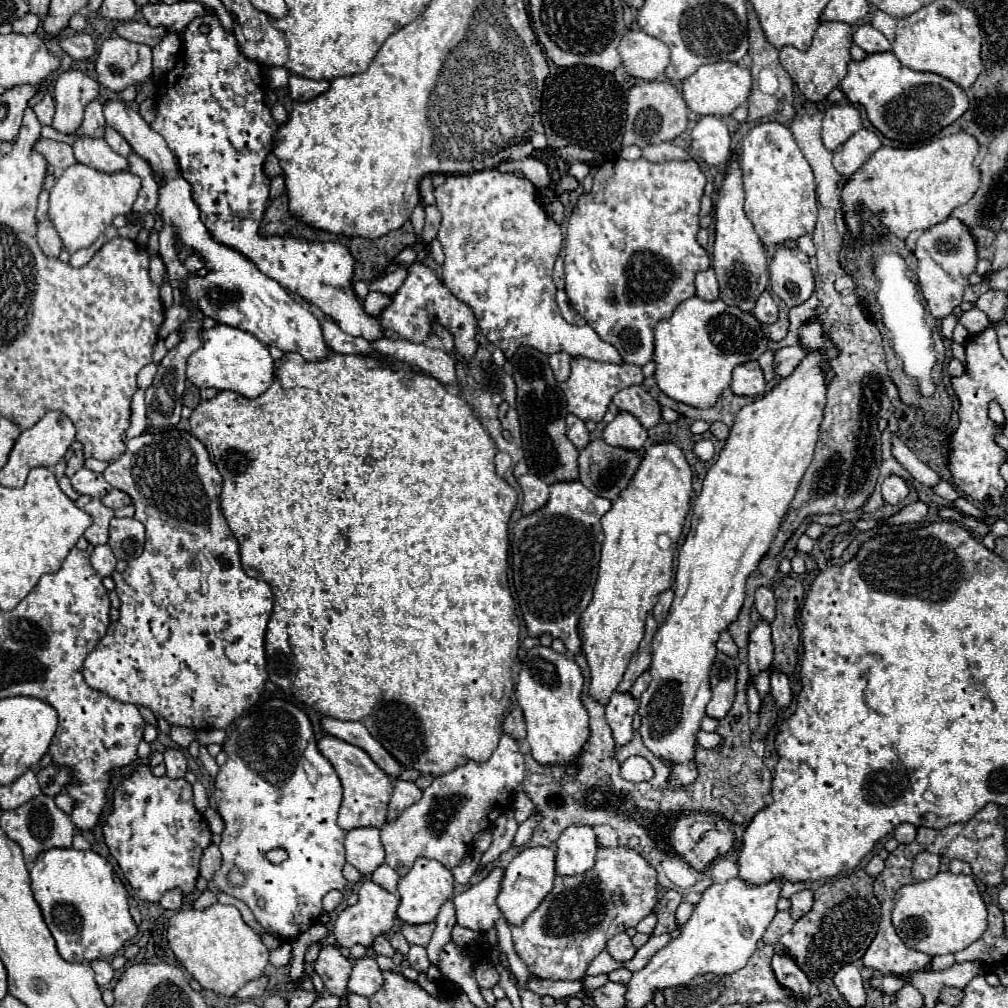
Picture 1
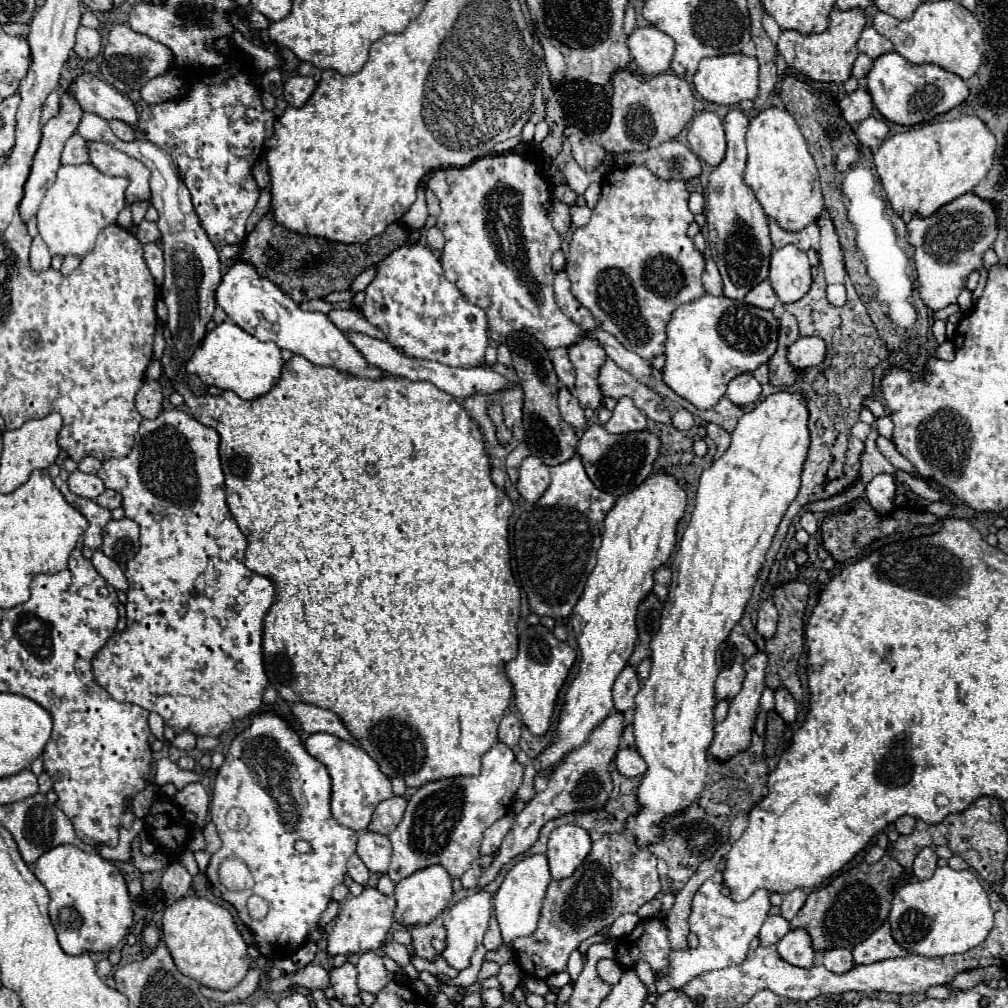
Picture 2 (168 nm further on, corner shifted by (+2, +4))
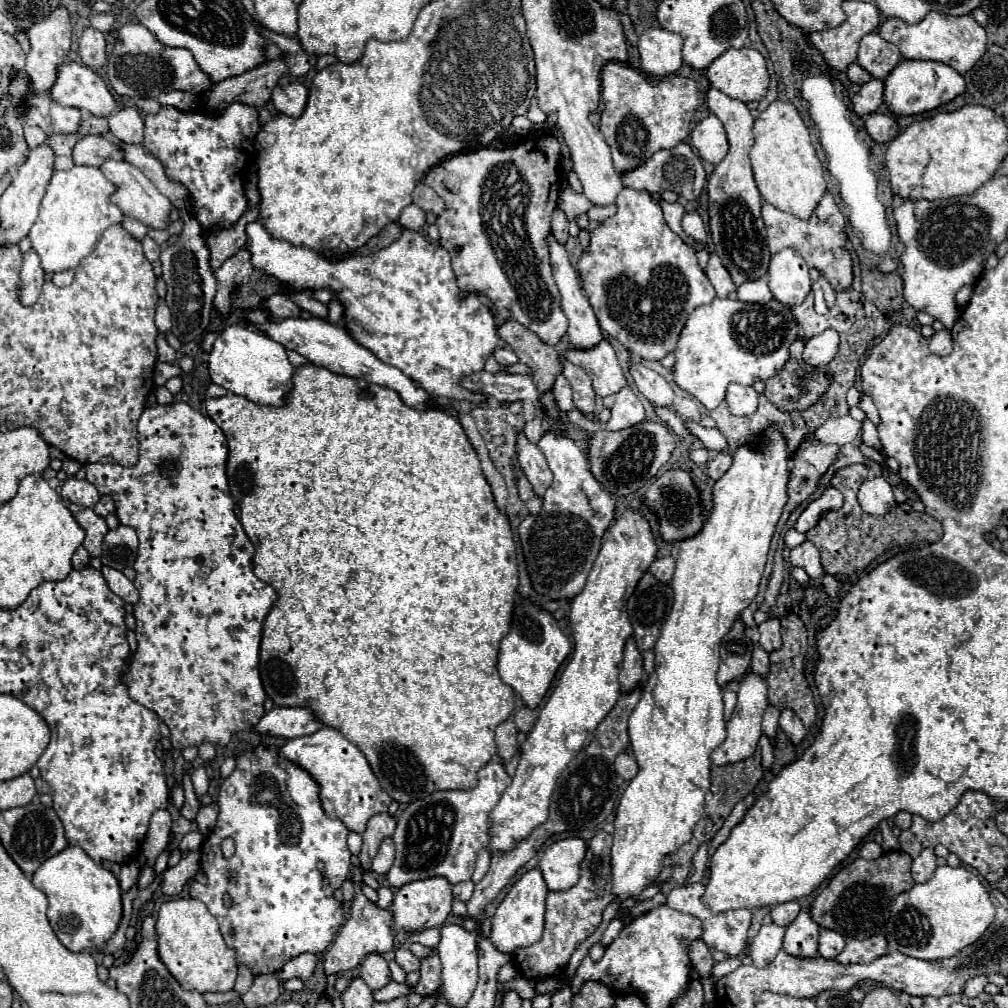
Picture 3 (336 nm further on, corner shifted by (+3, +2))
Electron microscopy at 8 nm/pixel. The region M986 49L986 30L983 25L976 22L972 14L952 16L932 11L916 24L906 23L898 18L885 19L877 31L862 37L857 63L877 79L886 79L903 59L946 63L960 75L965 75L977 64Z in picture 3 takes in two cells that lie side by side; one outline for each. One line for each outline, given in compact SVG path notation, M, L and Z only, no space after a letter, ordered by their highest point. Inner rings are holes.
M932 11L926 15L920 23L911 24L898 18L885 19L877 30L882 39L894 43L908 60L928 60L946 63L965 75L977 61L984 55L987 49L987 33L983 25L976 22L971 15L944 15Z
M877 31L862 37L857 63L873 78L886 79L900 61L903 61L903 55L898 46L882 39Z

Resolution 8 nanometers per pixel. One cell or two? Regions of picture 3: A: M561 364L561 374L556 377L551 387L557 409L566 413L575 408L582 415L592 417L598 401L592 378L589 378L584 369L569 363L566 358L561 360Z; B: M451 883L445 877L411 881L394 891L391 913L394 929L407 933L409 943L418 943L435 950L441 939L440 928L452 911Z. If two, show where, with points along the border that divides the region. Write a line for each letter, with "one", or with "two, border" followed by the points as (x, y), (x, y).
A: two, border (560, 374), (568, 382), (575, 407)
B: two, border (439, 928), (432, 926), (407, 934)

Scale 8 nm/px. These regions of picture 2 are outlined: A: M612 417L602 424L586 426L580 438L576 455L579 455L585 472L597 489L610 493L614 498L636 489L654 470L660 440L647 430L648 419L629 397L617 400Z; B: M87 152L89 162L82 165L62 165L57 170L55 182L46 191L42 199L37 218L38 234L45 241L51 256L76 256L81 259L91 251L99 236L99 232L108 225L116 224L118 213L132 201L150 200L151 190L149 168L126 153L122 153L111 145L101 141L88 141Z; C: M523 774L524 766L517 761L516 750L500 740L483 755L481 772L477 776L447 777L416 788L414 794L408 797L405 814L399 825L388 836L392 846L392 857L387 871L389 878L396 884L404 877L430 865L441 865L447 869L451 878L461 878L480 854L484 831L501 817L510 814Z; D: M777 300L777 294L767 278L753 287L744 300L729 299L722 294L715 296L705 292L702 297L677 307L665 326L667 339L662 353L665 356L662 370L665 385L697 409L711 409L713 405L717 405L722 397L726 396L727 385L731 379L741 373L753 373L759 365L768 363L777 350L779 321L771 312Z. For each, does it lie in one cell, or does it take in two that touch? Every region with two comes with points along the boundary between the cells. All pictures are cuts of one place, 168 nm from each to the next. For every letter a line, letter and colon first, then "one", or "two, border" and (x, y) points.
A: two, border (601, 426), (611, 433), (646, 430)
B: two, border (89, 161), (105, 174), (125, 176), (129, 180), (124, 192), (127, 202)
C: one
D: two, border (743, 300), (760, 308), (770, 310)

